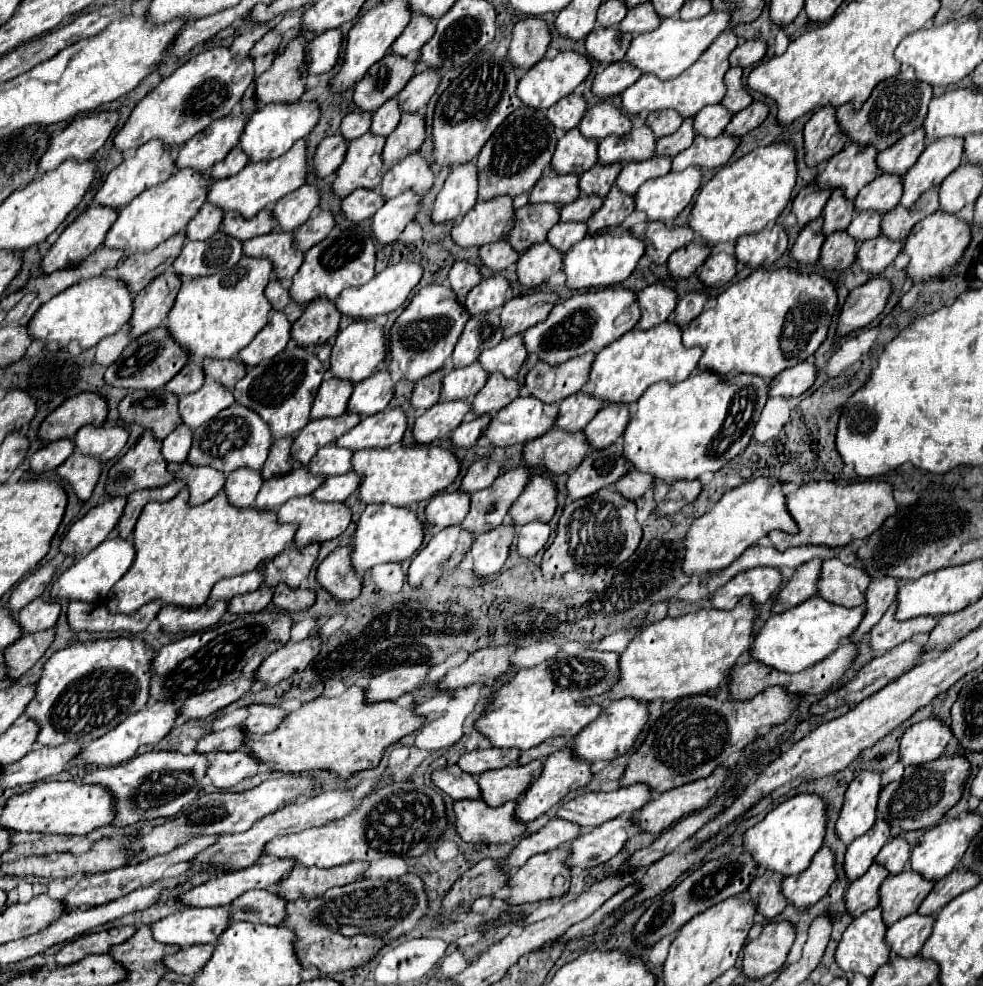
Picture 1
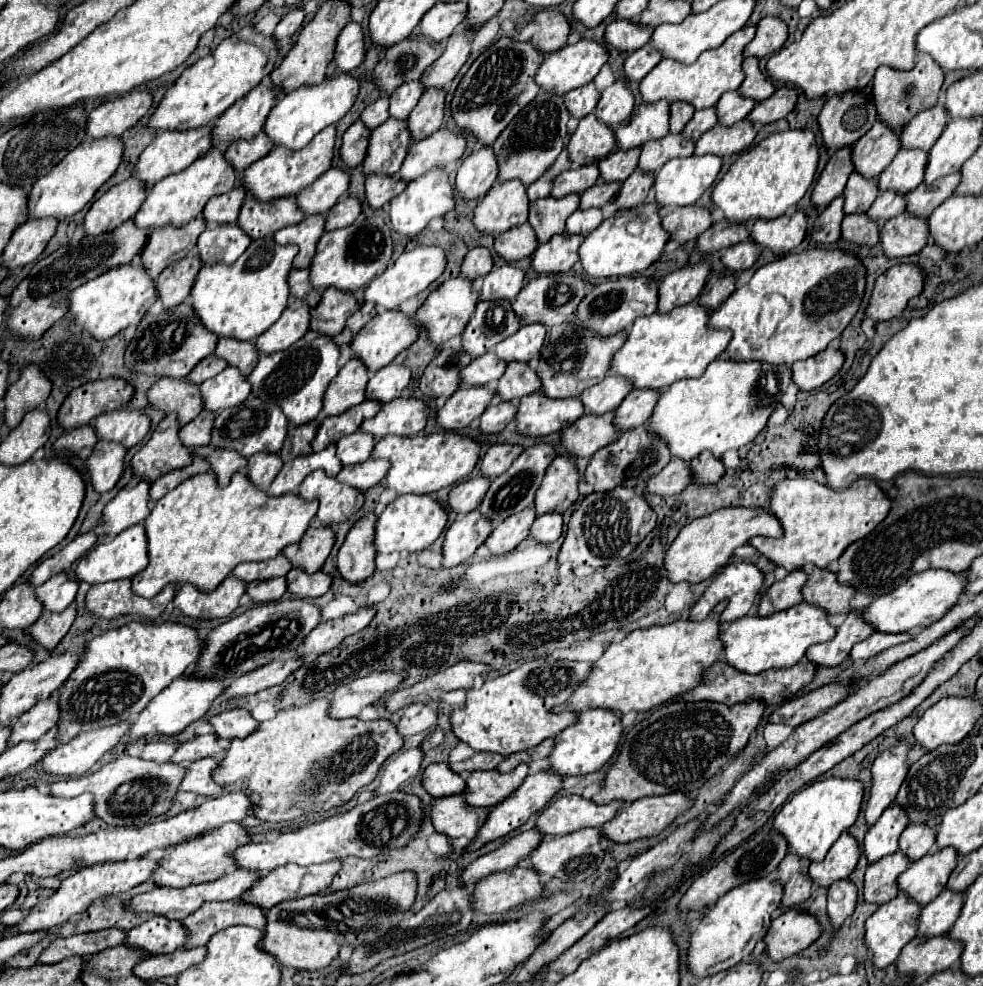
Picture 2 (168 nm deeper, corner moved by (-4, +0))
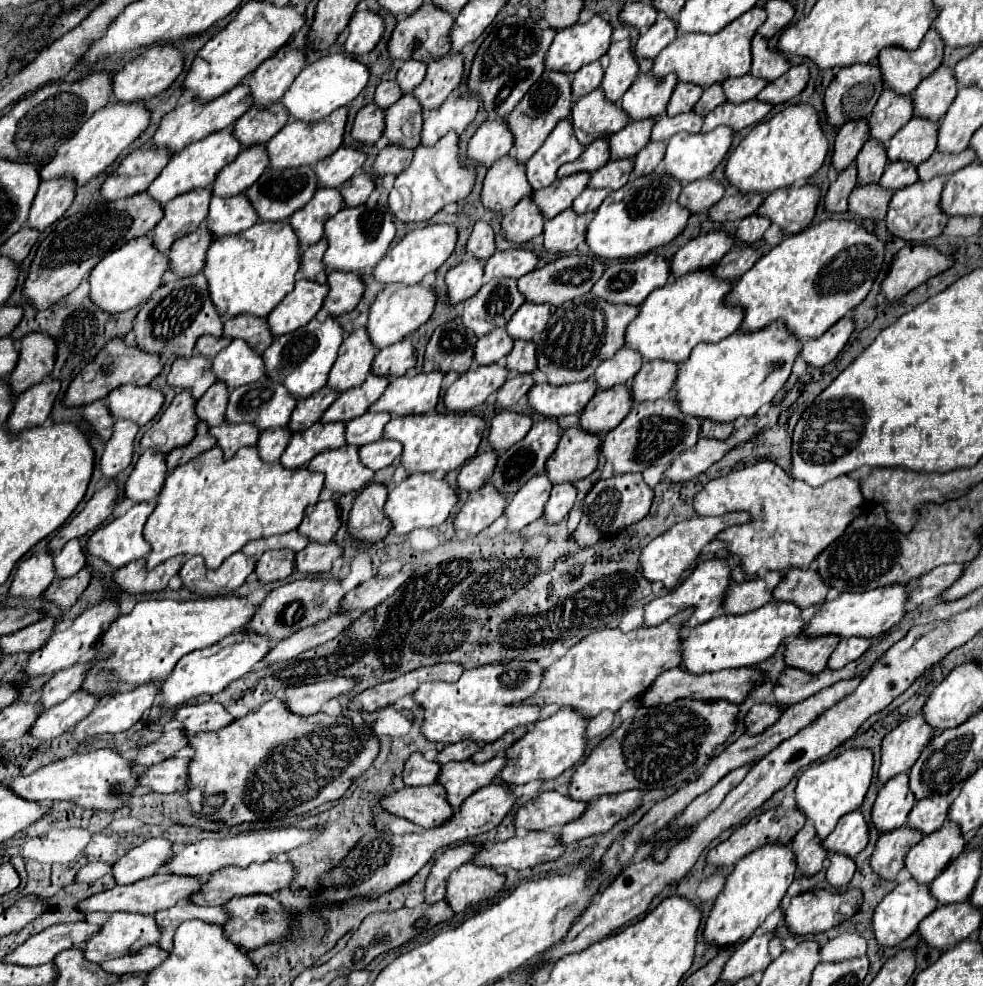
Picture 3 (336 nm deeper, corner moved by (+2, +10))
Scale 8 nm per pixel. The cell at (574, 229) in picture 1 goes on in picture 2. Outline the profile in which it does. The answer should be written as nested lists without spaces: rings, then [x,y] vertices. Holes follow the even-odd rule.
[[[578,209],[568,217],[566,233],[570,235],[588,235],[602,221],[602,209]]]

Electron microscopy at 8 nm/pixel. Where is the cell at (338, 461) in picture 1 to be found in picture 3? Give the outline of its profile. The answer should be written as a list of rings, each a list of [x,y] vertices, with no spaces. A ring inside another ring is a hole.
[[[364,413],[346,425],[346,445],[366,445],[382,437],[384,425],[390,421],[388,413]]]

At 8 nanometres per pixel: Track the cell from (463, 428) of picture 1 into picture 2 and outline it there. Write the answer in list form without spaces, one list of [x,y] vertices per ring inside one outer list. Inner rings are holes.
[[[492,401],[488,405],[488,409],[484,411],[484,415],[480,417],[480,429],[484,435],[490,433],[500,433],[514,417],[516,417],[518,405],[514,401]]]

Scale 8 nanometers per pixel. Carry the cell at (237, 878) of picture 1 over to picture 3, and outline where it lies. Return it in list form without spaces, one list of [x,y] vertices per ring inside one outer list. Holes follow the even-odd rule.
[[[158,873],[158,875],[152,875],[148,879],[140,879],[140,881],[132,883],[132,885],[116,885],[114,889],[96,893],[90,899],[84,899],[80,903],[80,909],[86,911],[86,913],[92,913],[92,911],[106,911],[106,913],[126,911],[126,913],[154,915],[154,913],[158,913],[162,909],[174,907],[178,901],[188,901],[188,895],[192,895],[192,891],[196,891],[196,887],[200,887],[200,883],[204,883],[204,879],[196,879],[192,875]]]

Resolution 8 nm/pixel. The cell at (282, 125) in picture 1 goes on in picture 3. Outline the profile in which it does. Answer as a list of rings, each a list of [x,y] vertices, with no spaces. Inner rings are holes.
[[[336,53],[336,55],[326,55],[310,65],[306,65],[290,89],[282,97],[282,105],[288,111],[290,117],[304,121],[304,123],[314,123],[330,115],[334,109],[348,105],[350,101],[356,99],[356,95],[366,87],[368,83],[368,67],[356,61],[354,57],[346,53]]]

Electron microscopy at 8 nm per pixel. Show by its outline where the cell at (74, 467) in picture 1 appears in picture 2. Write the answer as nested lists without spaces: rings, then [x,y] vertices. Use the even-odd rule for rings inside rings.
[[[108,439],[98,441],[96,451],[88,459],[88,473],[98,493],[106,493],[114,489],[114,485],[118,483],[124,471],[126,451],[128,449],[122,443],[108,441]]]

